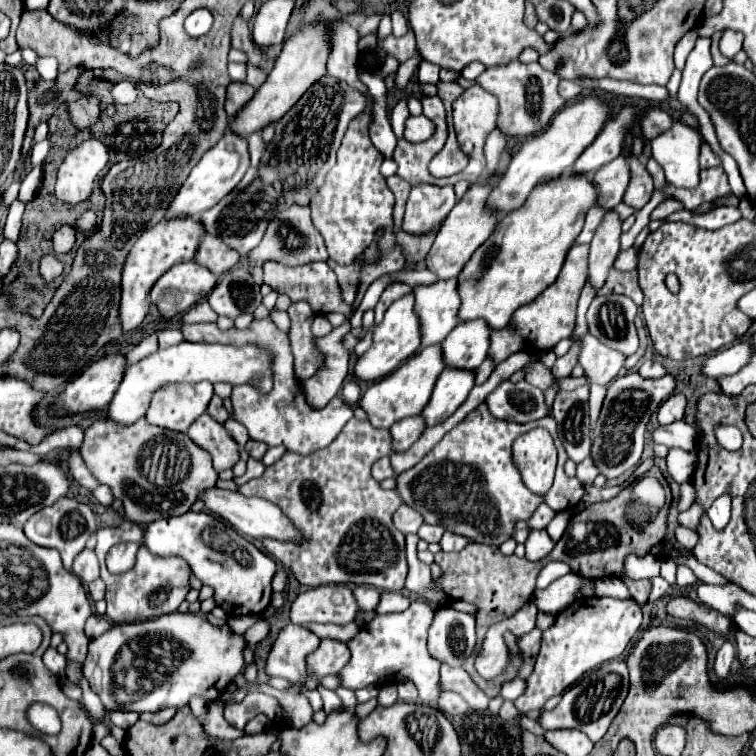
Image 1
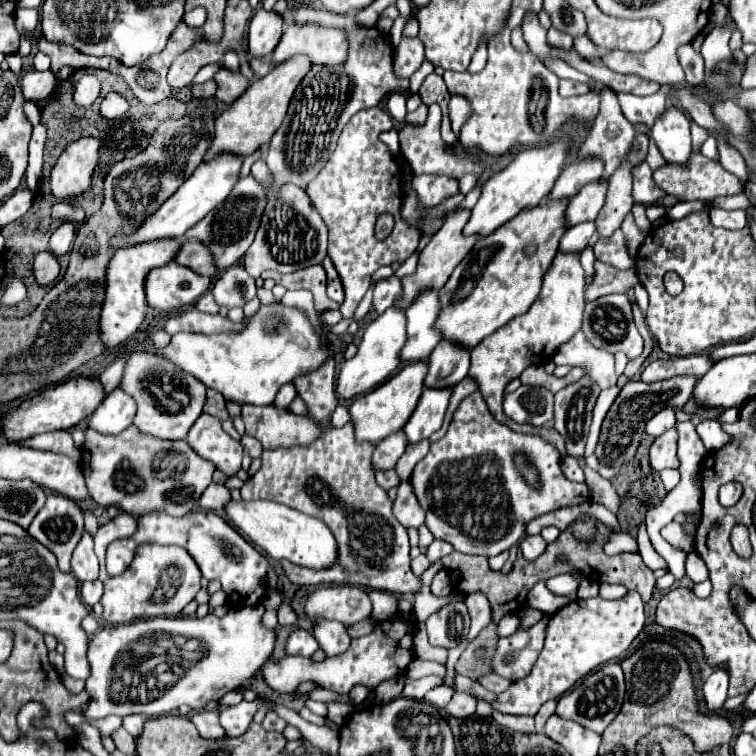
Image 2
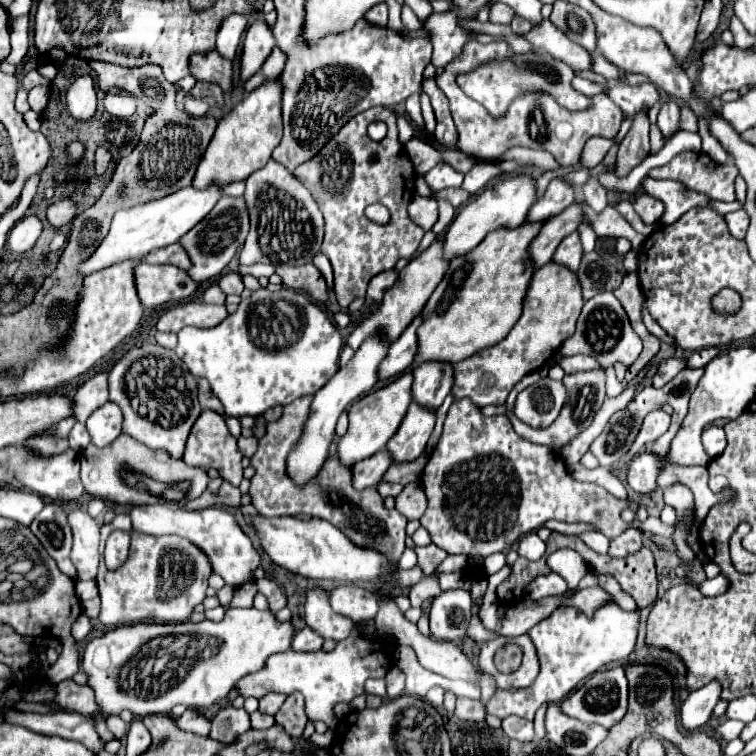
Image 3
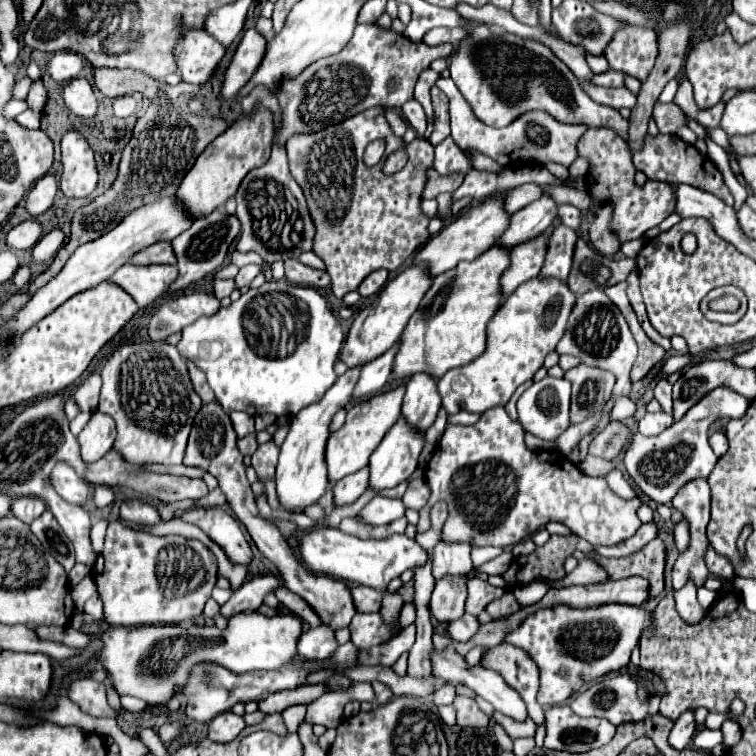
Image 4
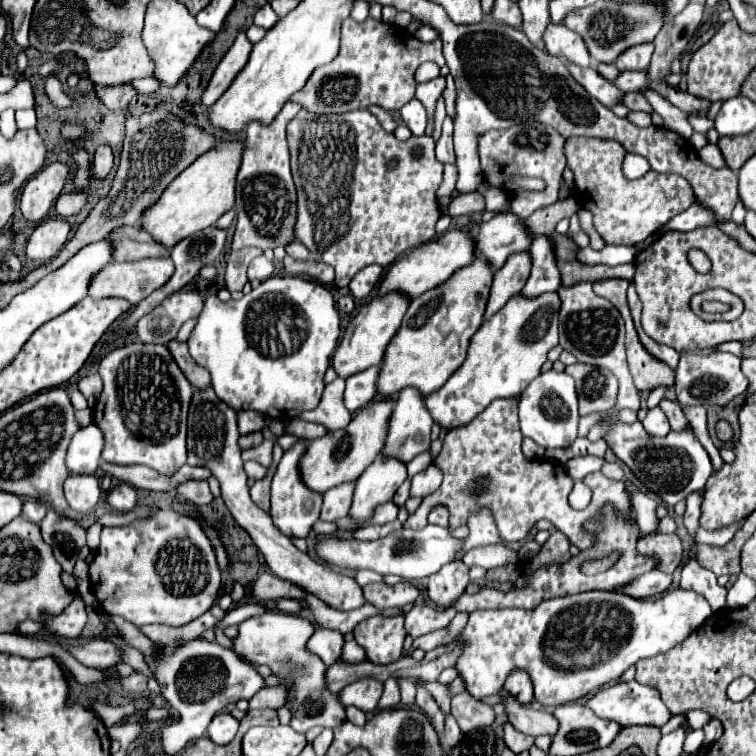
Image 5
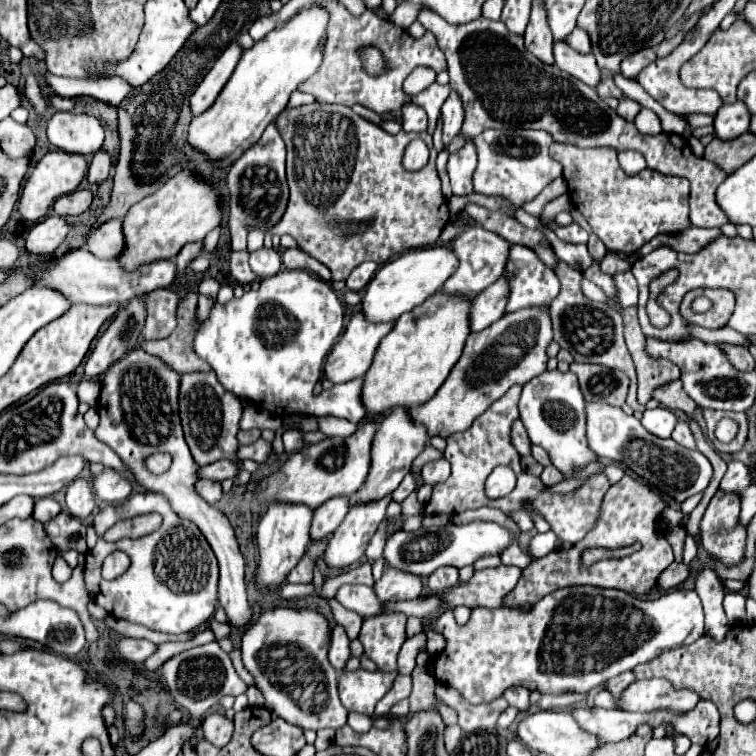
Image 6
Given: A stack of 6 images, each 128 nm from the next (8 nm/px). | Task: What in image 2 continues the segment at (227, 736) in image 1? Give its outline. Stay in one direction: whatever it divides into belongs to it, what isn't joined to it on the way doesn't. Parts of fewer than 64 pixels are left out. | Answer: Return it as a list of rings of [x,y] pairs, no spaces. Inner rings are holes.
[[[200,711],[190,716],[190,720],[196,724],[200,736],[204,738],[224,738],[226,732],[220,728],[219,713],[217,711]]]

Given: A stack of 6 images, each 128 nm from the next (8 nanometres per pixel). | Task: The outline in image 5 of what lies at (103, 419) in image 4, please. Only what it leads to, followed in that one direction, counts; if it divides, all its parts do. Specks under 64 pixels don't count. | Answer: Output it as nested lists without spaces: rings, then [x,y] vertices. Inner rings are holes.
[[[92,422],[86,428],[80,428],[68,448],[68,468],[70,474],[94,474],[100,466],[104,450],[104,432]]]

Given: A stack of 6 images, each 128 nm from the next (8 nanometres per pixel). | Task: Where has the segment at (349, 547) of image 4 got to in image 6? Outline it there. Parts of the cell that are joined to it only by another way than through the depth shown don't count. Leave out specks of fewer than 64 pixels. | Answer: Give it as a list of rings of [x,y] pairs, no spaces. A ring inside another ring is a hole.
[[[472,522],[464,526],[430,526],[430,528],[418,528],[414,532],[396,532],[388,538],[384,548],[384,560],[390,568],[402,568],[404,572],[416,574],[420,578],[426,578],[432,574],[432,570],[438,570],[442,566],[468,566],[474,564],[476,558],[484,554],[500,554],[502,548],[510,544],[512,536],[502,526],[492,522]]]

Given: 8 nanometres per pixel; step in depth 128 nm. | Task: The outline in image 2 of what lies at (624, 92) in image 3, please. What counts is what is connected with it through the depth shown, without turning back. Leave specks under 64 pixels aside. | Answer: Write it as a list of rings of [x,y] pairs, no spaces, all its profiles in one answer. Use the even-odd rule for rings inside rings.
[[[664,86],[660,92],[652,96],[634,96],[634,94],[618,94],[622,112],[630,124],[646,124],[652,128],[656,118],[660,118],[666,112],[666,94]]]

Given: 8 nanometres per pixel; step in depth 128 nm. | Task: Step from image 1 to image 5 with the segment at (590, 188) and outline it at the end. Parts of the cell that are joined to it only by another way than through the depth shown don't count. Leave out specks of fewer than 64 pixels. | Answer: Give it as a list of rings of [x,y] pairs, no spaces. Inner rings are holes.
[[[484,258],[458,268],[446,282],[410,302],[400,330],[386,348],[378,376],[378,392],[382,396],[398,394],[406,386],[418,388],[424,396],[436,392],[444,380],[462,364],[468,354],[472,334],[484,320],[492,288],[492,266]]]

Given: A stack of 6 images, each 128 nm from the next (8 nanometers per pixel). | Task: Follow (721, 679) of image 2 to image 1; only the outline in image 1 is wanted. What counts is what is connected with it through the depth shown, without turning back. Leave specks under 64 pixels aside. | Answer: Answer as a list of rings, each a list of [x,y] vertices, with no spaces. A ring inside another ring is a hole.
[[[726,638],[724,644],[722,644],[722,648],[720,648],[718,654],[716,654],[716,664],[714,664],[716,674],[718,674],[720,678],[726,678],[726,676],[728,676],[728,670],[730,670],[730,666],[732,666],[734,658],[736,658],[734,644],[732,644],[730,638]]]

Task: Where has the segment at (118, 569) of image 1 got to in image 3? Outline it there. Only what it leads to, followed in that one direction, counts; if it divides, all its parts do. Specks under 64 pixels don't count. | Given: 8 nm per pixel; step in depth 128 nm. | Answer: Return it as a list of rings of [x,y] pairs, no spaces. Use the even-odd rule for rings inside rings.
[[[150,504],[150,506],[134,506],[130,510],[130,518],[132,518],[132,532],[150,534],[150,536],[176,534],[196,544],[210,560],[212,572],[220,574],[228,586],[242,588],[254,582],[254,570],[260,566],[260,554],[254,550],[250,538],[240,530],[234,516],[228,514],[226,510],[218,506],[210,506],[192,512],[192,510],[172,510],[164,504]],[[120,530],[108,536],[106,550],[104,550],[104,560],[106,560],[108,570],[116,570],[126,562],[128,552],[130,552],[130,536],[132,532],[120,532]]]

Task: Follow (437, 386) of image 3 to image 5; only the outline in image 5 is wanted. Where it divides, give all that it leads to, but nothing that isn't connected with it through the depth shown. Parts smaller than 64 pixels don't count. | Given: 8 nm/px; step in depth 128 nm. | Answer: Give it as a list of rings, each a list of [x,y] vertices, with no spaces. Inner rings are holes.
[[[404,388],[404,392],[400,392],[396,398],[382,452],[410,462],[416,454],[430,448],[432,424],[434,420],[428,408],[424,408],[424,396],[420,396],[416,388]]]

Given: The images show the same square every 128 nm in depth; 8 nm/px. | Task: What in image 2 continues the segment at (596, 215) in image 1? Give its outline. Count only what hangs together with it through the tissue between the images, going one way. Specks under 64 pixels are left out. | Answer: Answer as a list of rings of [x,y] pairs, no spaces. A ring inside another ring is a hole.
[[[580,222],[580,224],[572,226],[564,234],[564,238],[560,242],[560,250],[562,252],[580,252],[580,250],[584,250],[588,240],[590,240],[590,236],[594,234],[594,230],[596,230],[594,222]]]

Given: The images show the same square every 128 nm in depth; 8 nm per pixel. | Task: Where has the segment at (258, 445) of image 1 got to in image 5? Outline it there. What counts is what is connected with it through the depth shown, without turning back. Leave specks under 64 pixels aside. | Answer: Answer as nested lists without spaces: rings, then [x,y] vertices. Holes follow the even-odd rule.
[[[250,432],[250,434],[246,434],[246,436],[240,436],[238,444],[240,444],[240,450],[248,450],[248,448],[258,446],[262,440],[264,440],[264,438],[262,438],[260,432]]]

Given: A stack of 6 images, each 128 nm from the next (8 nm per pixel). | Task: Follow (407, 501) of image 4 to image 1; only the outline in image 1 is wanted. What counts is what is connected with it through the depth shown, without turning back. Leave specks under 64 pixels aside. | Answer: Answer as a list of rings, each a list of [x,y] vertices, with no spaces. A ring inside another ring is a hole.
[[[402,504],[396,512],[394,512],[394,526],[402,532],[402,534],[416,534],[418,532],[418,528],[422,526],[422,516],[416,512],[416,510],[412,510],[412,508],[408,508],[406,504]]]

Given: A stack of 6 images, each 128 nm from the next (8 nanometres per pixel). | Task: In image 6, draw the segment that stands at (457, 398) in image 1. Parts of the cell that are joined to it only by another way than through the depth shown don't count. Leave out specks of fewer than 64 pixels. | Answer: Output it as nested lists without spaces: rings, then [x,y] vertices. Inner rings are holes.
[[[390,494],[380,500],[354,504],[344,522],[336,528],[330,544],[326,548],[326,564],[334,568],[350,566],[364,556],[364,550],[374,536],[378,524],[386,516],[386,506],[390,504]]]

